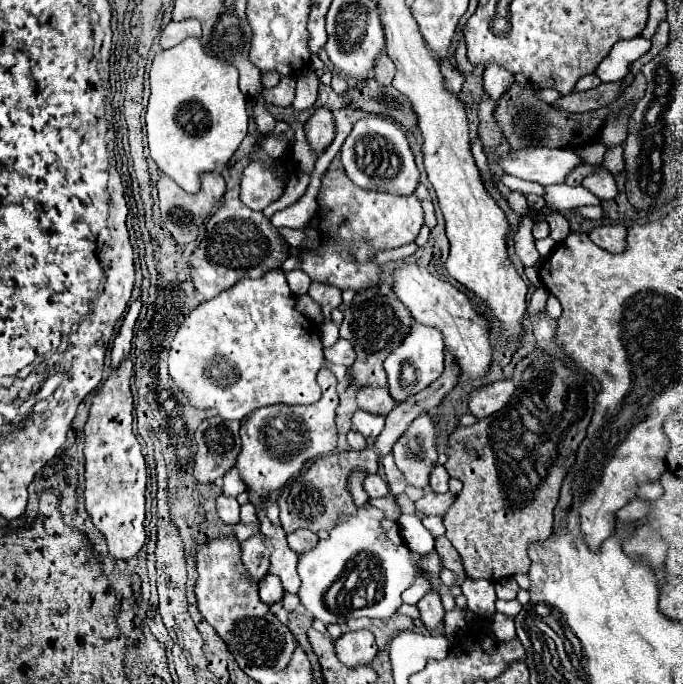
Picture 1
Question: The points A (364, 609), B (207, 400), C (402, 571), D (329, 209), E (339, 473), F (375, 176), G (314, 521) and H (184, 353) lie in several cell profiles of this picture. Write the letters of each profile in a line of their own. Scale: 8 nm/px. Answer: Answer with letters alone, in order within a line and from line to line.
A C
B H
D
E G
F

